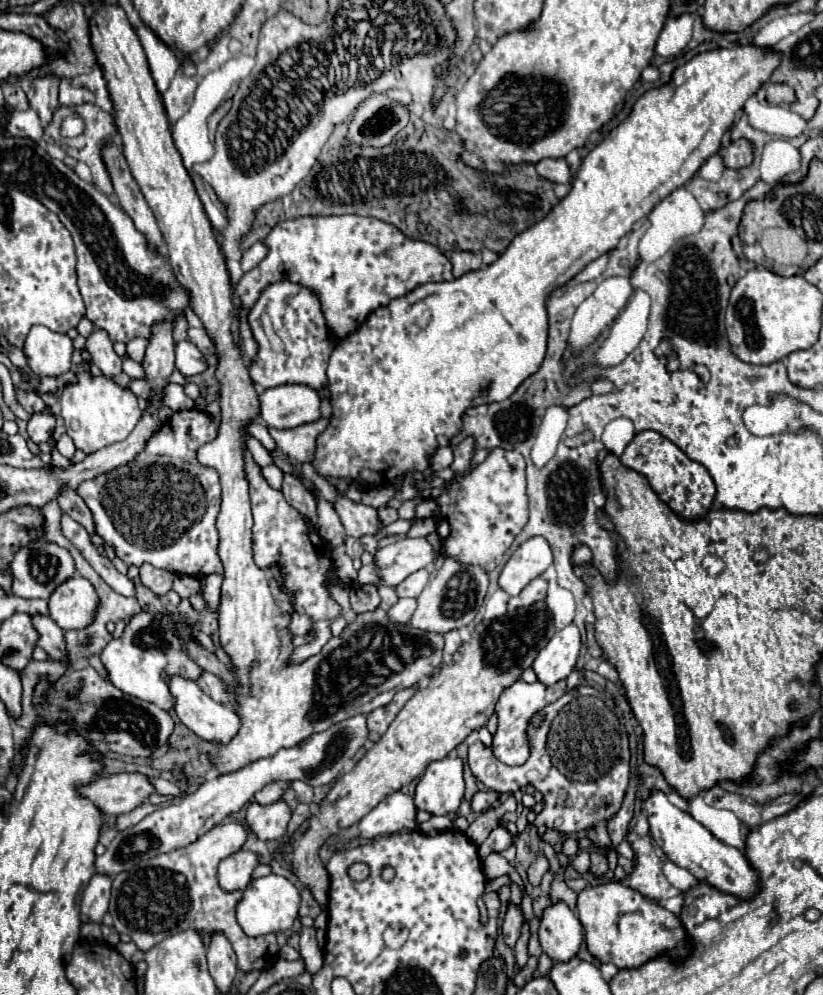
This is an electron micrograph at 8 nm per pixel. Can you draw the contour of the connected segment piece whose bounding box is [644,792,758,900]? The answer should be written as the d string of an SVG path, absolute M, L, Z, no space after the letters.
M652 792L650 798L644 802L644 808L648 812L650 834L654 842L660 846L660 840L662 840L664 854L676 866L686 868L698 880L704 880L716 890L738 896L742 900L748 900L758 892L758 872L750 866L748 858L740 850L726 846L716 836L712 836L712 832L704 828L700 822L696 822L688 812L672 806L664 792Z

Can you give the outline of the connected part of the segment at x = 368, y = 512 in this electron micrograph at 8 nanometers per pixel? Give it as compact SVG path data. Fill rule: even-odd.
M338 492L332 506L340 516L348 536L358 538L362 534L374 534L382 526L376 516L376 508L366 506L362 502L352 502L350 498L346 498L344 492Z

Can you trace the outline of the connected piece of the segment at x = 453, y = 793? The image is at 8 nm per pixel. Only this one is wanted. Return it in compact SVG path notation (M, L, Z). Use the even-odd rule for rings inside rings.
M442 758L432 762L420 778L414 794L418 810L426 810L434 816L456 812L464 796L462 760Z

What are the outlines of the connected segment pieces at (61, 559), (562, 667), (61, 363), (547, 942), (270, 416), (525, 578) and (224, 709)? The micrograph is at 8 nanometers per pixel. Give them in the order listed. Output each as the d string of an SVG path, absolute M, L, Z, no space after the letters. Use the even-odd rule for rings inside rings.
M34 540L34 544L28 544L26 548L20 548L14 554L14 560L10 562L10 574L12 574L12 594L20 598L48 598L56 586L60 586L64 580L74 576L74 560L66 548L60 548L54 542L46 540Z
M574 624L556 632L550 642L538 652L532 670L546 686L568 678L580 654L580 632Z
M32 326L32 330L28 332L28 338L24 342L22 352L28 358L28 366L34 374L38 376L62 376L72 368L72 340L66 334L58 334L48 330L46 326Z
M564 902L552 904L550 908L544 910L538 934L542 950L554 962L572 960L584 940L580 920Z
M284 384L260 394L260 418L278 430L296 428L320 418L320 396L304 384Z
M542 536L528 538L518 550L510 556L506 566L500 572L500 588L510 596L520 594L524 586L540 576L552 564L552 550Z
M174 676L174 678L170 678L170 692L176 698L174 710L178 712L182 724L186 724L198 738L202 738L206 742L212 742L212 744L228 744L236 736L238 728L242 726L240 716L236 714L236 710L232 706L222 706L222 704L210 700L210 696L206 696L198 688L196 682L190 682L190 680L184 680L180 676Z

